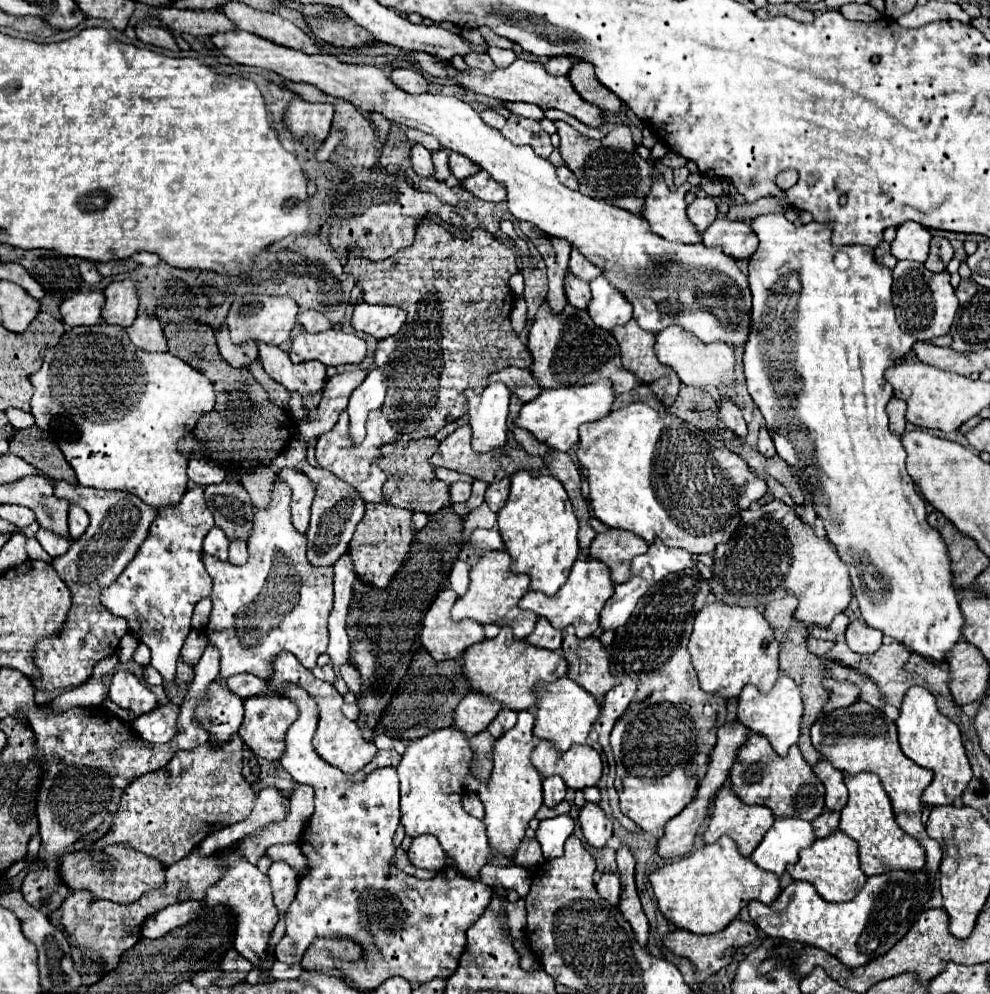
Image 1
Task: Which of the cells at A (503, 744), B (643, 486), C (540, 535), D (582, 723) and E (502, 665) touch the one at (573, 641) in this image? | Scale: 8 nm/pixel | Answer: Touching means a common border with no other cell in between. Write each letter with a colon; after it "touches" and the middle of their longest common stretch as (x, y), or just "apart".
A: apart
B: apart
C: apart
D: touches (583, 688)
E: touches (566, 660)

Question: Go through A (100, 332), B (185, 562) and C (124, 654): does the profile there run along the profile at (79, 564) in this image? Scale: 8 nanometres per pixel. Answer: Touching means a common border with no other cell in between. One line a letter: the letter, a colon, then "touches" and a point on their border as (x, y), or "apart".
A: touches (120, 490)
B: touches (121, 575)
C: touches (119, 642)

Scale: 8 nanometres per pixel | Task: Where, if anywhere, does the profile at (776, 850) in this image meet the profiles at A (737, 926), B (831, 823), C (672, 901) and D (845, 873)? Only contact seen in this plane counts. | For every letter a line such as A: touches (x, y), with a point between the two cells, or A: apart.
A: apart
B: touches (814, 829)
C: touches (763, 868)
D: touches (799, 853)

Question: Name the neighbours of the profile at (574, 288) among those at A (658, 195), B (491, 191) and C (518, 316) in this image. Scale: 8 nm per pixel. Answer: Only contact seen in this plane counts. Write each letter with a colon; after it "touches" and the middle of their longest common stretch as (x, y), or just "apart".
A: apart
B: apart
C: apart

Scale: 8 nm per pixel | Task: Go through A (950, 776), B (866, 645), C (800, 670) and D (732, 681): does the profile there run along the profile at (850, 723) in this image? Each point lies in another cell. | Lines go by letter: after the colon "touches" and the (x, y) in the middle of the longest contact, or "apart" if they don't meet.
A: touches (914, 762)
B: apart
C: touches (811, 740)
D: apart

